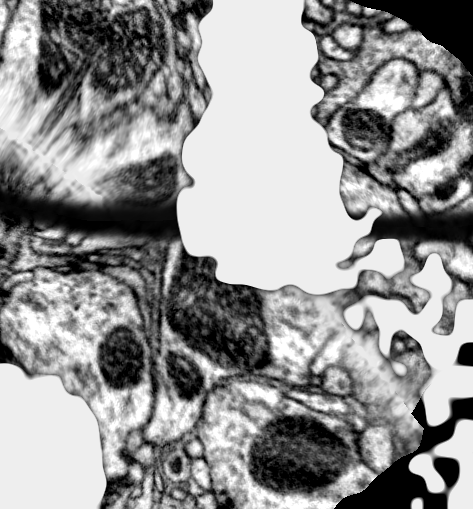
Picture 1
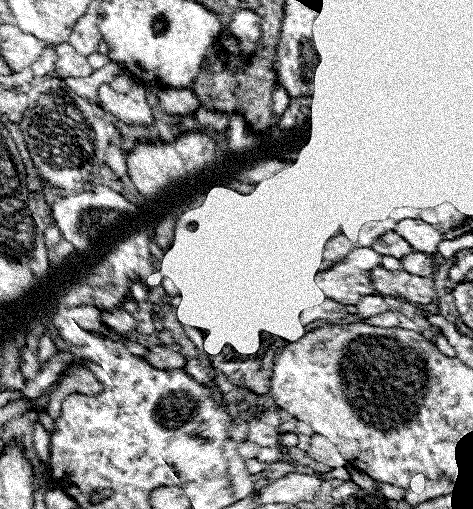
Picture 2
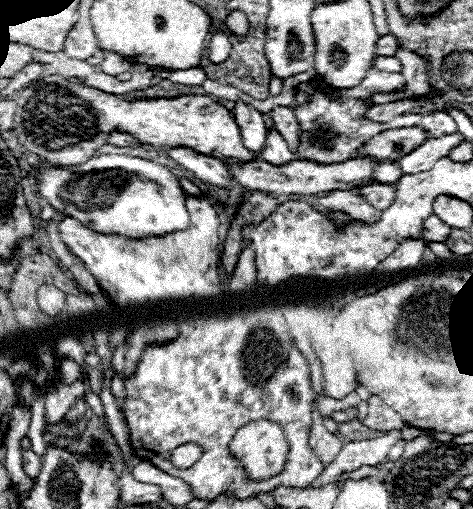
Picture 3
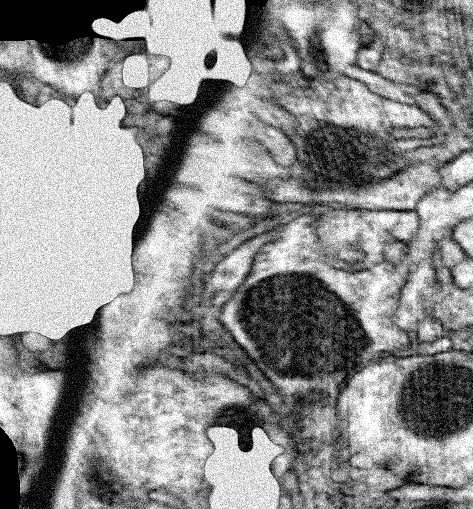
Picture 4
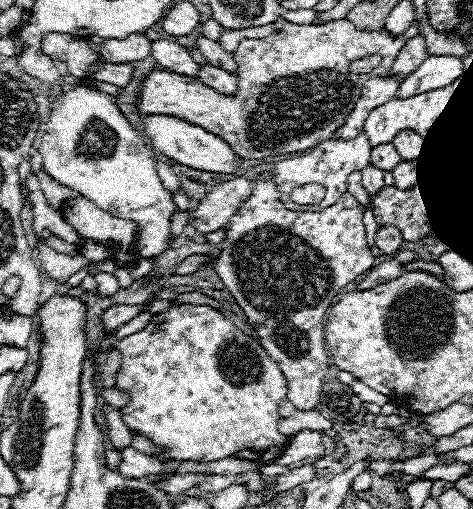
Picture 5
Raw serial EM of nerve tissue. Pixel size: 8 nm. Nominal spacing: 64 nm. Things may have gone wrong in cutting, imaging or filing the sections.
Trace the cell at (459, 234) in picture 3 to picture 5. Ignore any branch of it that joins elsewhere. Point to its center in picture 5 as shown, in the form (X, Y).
(405, 177)

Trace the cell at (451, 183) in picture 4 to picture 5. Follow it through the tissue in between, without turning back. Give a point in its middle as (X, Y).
(436, 71)

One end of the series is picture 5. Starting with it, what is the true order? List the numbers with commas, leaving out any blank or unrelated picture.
5, 1, 4, 2, 3

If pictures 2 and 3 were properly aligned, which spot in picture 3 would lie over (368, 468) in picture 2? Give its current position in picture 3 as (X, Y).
(429, 423)

